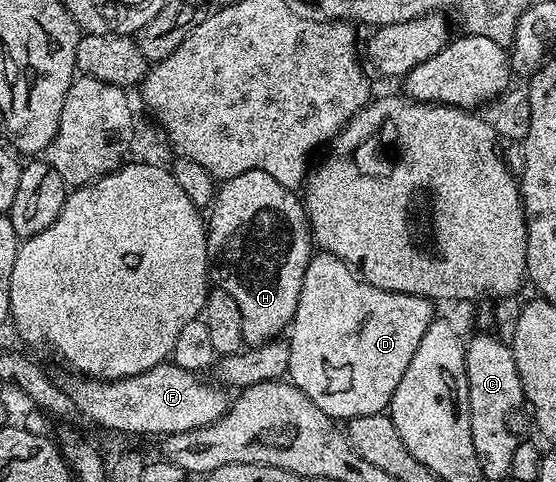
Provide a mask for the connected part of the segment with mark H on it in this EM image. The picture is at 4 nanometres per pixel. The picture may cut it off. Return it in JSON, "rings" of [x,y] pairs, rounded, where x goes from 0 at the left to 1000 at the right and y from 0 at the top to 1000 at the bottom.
{"rings":[[[448,353],[392,384],[371,467],[376,573],[392,598],[426,624],[426,637],[433,643],[439,716],[475,714],[507,699],[531,656],[541,585],[563,529],[559,469],[552,461],[543,413],[525,392],[505,386],[498,369],[469,353]]]}

